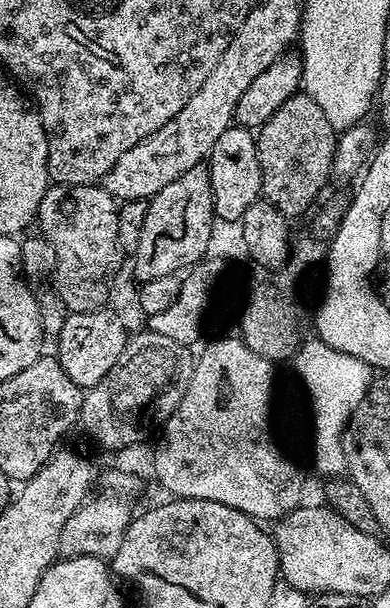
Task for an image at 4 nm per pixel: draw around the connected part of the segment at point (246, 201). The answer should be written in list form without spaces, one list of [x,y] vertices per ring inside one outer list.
[[[233,126],[225,130],[222,138],[214,142],[212,154],[206,161],[212,182],[216,220],[239,222],[255,200],[261,199],[262,166],[256,149],[256,136],[249,129]]]

